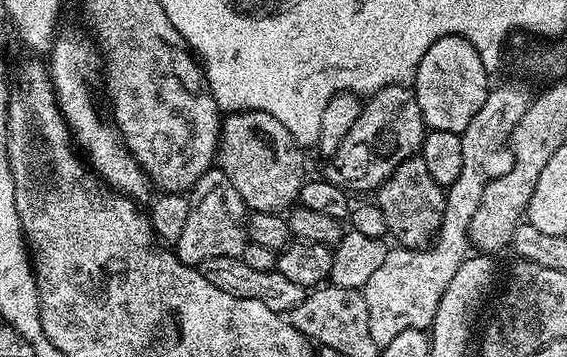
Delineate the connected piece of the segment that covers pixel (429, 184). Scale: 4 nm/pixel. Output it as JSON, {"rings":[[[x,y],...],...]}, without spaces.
{"rings":[[[421,154],[412,156],[408,161],[404,161],[398,168],[376,188],[376,204],[387,222],[387,229],[391,236],[394,235],[394,243],[404,246],[419,247],[427,246],[438,233],[438,226],[444,217],[444,205],[446,204],[446,191],[428,174],[428,165],[424,165]]]}

